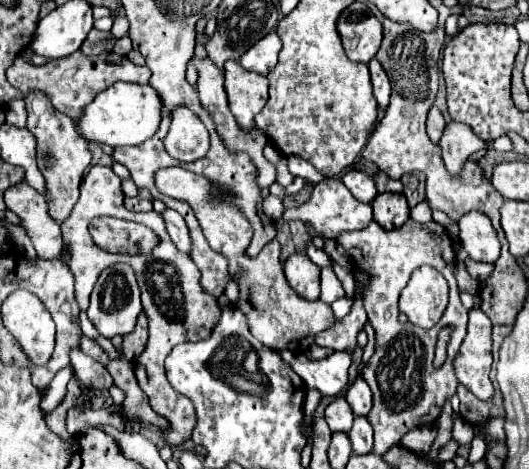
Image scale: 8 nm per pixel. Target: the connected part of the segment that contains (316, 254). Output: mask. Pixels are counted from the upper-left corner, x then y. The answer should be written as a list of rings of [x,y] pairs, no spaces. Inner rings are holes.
[[[312,241],[307,242],[307,248],[305,252],[309,256],[309,258],[319,267],[331,267],[332,259],[324,250],[317,249],[313,245]]]

